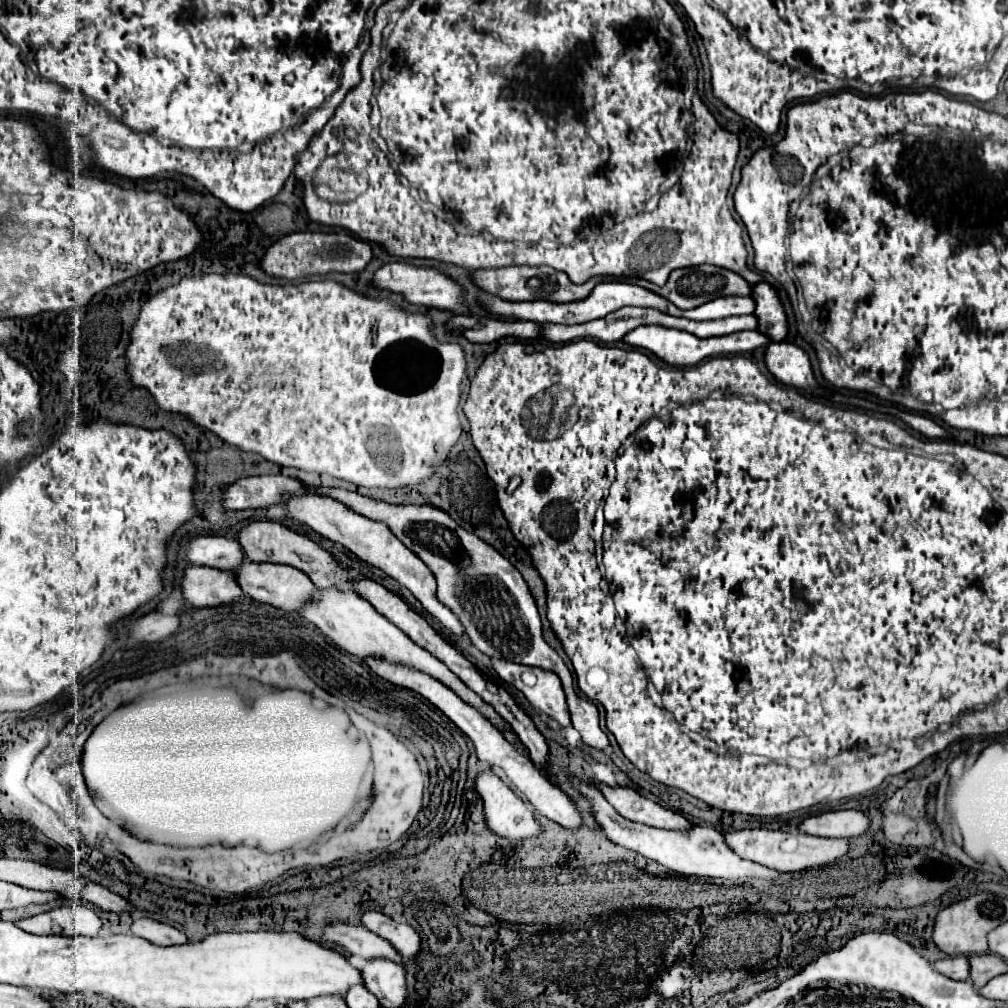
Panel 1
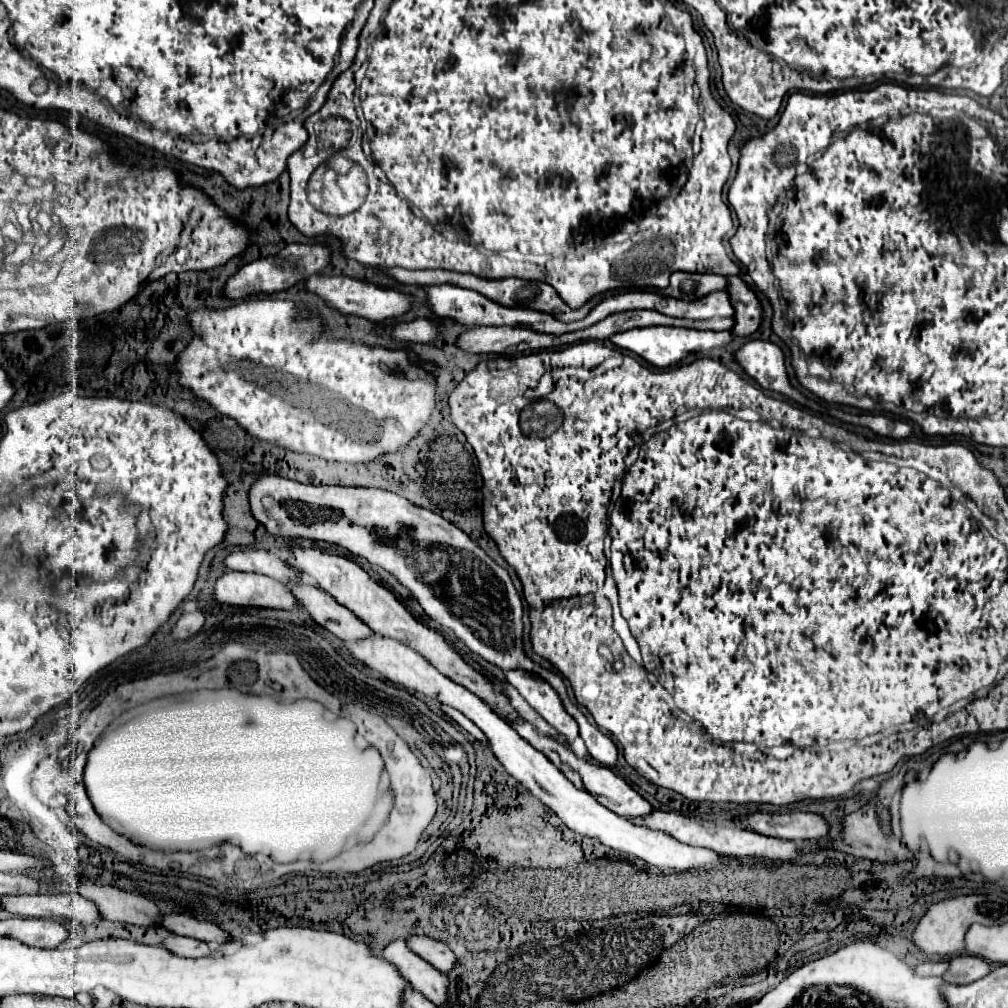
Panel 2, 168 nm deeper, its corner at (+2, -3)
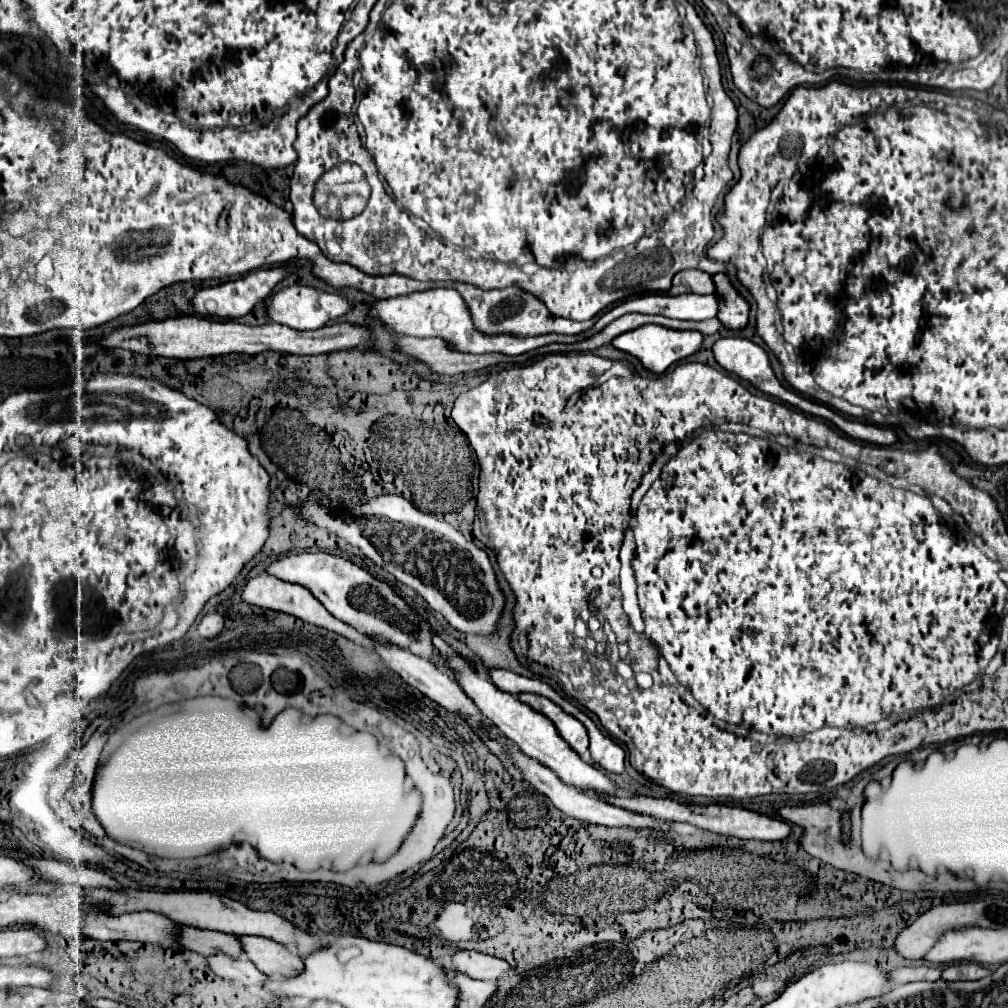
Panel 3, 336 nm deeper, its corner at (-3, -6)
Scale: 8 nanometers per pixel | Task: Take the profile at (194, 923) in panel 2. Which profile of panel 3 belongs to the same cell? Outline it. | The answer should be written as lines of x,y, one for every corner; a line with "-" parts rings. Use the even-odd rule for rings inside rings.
237,937
247,959
265,975
291,977
301,971
301,957
289,955
287,949
267,937

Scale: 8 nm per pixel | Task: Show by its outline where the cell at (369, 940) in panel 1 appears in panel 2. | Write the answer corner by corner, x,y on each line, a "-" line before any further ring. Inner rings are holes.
396,940
382,950
382,958
388,958
398,970
410,980
412,988
424,994
436,1006
444,1006
448,1002
448,986
450,980
446,974
436,970
430,962
414,954
404,940

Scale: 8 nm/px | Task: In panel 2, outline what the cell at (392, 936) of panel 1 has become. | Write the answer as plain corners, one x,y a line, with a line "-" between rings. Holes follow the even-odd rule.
410,936
406,942
412,946
412,950
416,950
416,954
424,956
424,960
432,962
432,966
436,966
440,972
450,972
458,964
458,956
452,952
452,948
440,940
428,936

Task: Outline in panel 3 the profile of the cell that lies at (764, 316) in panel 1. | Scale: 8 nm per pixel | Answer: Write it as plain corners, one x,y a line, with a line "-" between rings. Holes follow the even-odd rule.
725,273
713,275
715,287
717,287
717,297
719,297
719,315
717,319
731,331
745,329
749,321
749,303
747,299
731,285
729,277

